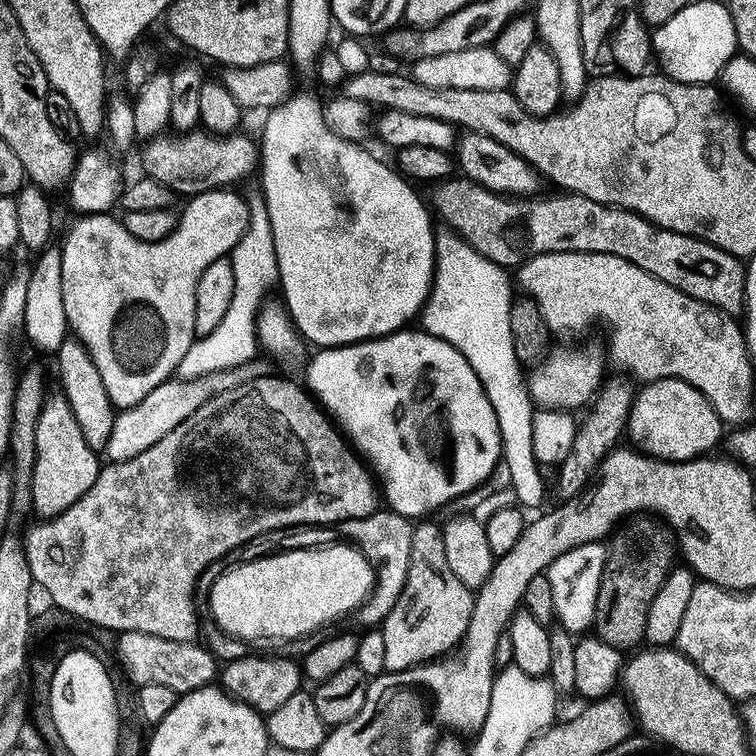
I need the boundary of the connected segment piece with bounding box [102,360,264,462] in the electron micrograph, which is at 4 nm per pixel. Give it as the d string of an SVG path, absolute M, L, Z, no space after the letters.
M251 360L238 367L228 370L215 371L206 376L191 379L173 378L165 383L160 383L142 400L132 408L121 409L116 415L114 430L110 430L110 438L102 450L103 455L108 455L109 461L125 460L134 458L134 454L142 454L154 442L166 438L174 426L188 420L195 410L201 408L206 401L215 397L218 393L233 389L234 386L245 384L246 381L254 380L263 375L264 368L258 360Z

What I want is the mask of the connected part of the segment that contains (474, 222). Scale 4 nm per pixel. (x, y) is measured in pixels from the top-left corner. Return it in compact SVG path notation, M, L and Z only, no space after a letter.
M449 178L441 180L432 192L431 207L435 215L445 220L447 227L460 236L478 254L505 270L515 269L531 256L550 254L551 252L593 252L594 254L614 254L626 258L634 266L654 274L662 282L682 290L690 298L718 308L725 314L736 314L744 307L744 269L741 257L732 256L726 250L714 246L697 236L687 236L681 232L671 232L658 228L638 213L625 208L616 208L612 204L594 202L585 196L556 194L560 196L537 195L535 198L503 196L500 192L486 190L478 182L467 178Z

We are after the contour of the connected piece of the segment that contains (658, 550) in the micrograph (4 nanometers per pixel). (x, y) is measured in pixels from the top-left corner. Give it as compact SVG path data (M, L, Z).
M655 515L629 516L613 531L606 544L596 599L594 632L602 642L621 650L632 650L644 640L650 602L654 602L654 594L658 594L662 582L672 571L672 559L677 556L678 545L673 533Z

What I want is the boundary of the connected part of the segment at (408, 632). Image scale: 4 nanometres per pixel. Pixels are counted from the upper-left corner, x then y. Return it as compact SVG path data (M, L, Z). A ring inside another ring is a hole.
M420 522L412 529L412 537L410 538L410 570L406 574L406 586L402 586L402 594L398 598L398 602L394 602L394 606L390 610L390 614L383 617L382 631L385 636L385 669L389 673L404 672L407 668L412 668L416 664L422 664L430 660L437 659L444 655L445 652L452 651L459 644L460 639L466 634L466 626L470 626L470 614L472 613L472 602L474 599L473 589L460 581L450 570L450 565L446 563L446 546L442 543L442 527L437 524L424 524L428 522Z

